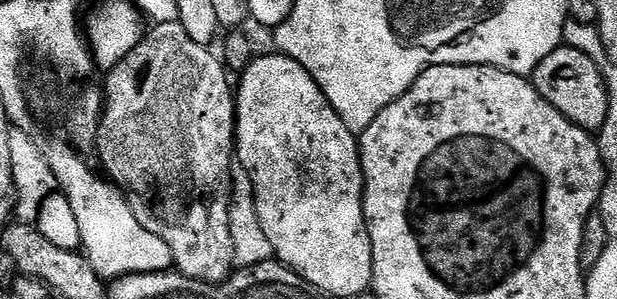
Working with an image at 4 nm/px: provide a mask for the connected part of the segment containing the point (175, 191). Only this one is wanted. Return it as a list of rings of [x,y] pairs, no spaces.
[[[178,21],[152,25],[141,44],[106,75],[103,115],[93,146],[103,157],[110,181],[129,195],[141,228],[169,244],[174,269],[202,282],[217,283],[231,277],[237,266],[231,192],[236,152],[233,82],[227,79],[229,71],[222,57],[213,51],[197,44]]]

